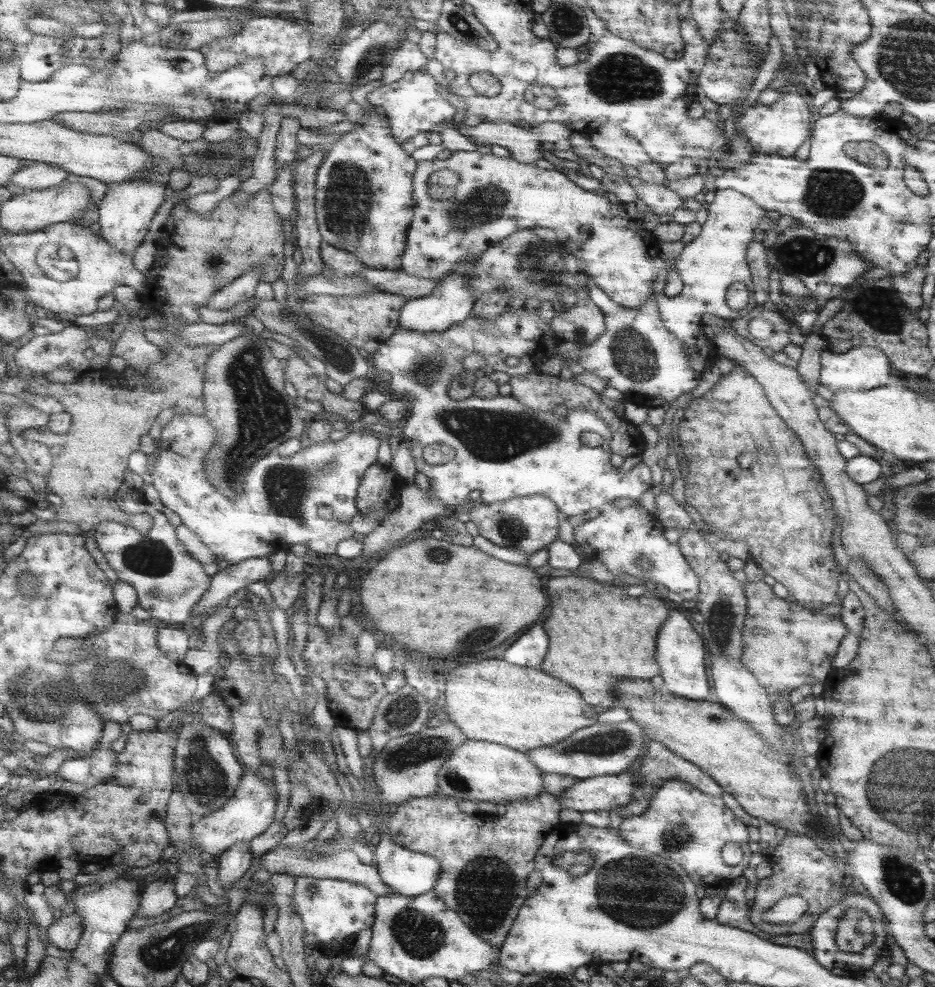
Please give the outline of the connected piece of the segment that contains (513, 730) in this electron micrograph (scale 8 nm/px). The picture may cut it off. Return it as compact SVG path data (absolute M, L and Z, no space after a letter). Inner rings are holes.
M491 658L491 660L467 662L459 668L445 672L443 678L447 682L443 686L443 704L441 704L439 712L445 720L455 722L469 740L503 744L503 746L509 746L513 750L527 752L533 748L551 746L555 742L569 738L573 732L579 732L583 728L591 728L597 724L595 708L589 706L581 698L579 690L575 690L569 684L565 684L565 682L561 682L561 680L557 680L541 670L535 670L535 668L521 668L521 666L509 664L505 660Z

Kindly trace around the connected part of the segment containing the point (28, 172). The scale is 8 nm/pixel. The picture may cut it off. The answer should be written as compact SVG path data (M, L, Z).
M33 164L19 170L9 182L15 186L21 186L27 192L33 190L49 190L55 186L61 186L65 176L69 176L67 170L51 166L51 164Z

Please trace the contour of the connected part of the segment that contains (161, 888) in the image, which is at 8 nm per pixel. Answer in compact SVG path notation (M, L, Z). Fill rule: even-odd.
M165 878L153 882L141 896L137 918L159 918L161 914L169 914L177 902L179 898L175 896L175 886L171 882L165 882Z

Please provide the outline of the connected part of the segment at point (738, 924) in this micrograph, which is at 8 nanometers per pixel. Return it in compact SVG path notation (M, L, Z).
M739 876L737 880L733 880L727 888L727 896L725 902L719 910L717 922L723 926L731 926L731 928L739 928L739 930L747 930L751 934L755 934L757 938L777 944L777 946L793 946L799 948L803 952L809 954L809 934L789 934L789 936L769 936L761 930L755 928L755 924L751 924L751 900L745 898L745 888L747 888L747 880L743 876Z

